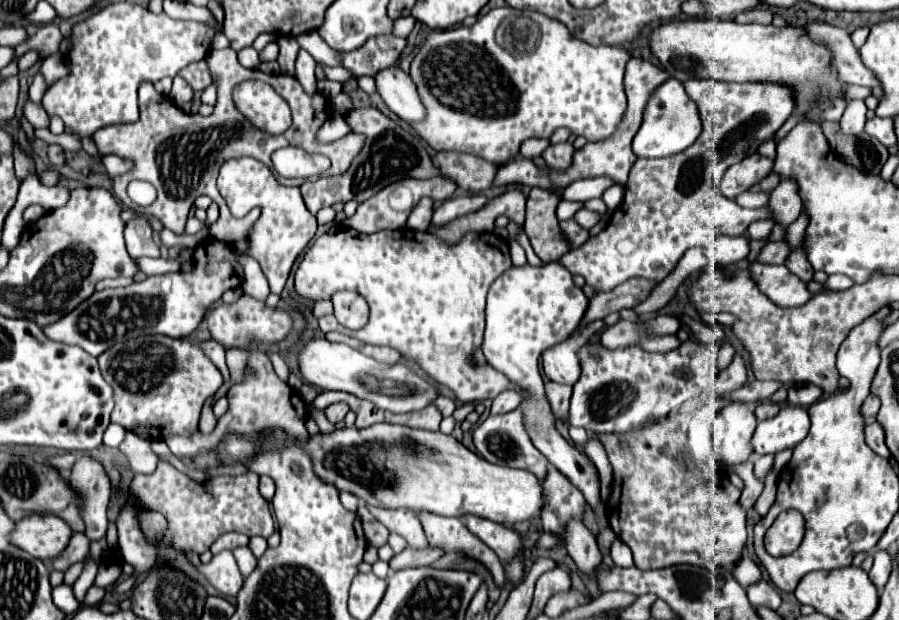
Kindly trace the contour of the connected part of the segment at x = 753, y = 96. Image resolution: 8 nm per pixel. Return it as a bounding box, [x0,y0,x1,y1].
[560,81,794,291]

